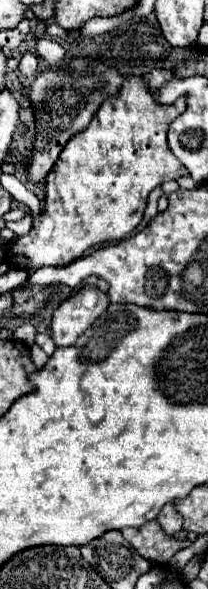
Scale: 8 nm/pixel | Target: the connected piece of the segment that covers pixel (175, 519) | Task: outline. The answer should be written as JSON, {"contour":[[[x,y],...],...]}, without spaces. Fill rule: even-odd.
{"contour":[[[167,503],[167,505],[159,511],[157,521],[159,521],[161,529],[165,531],[165,535],[175,535],[177,531],[183,529],[183,519],[181,519],[181,515],[175,511],[173,503]]]}

